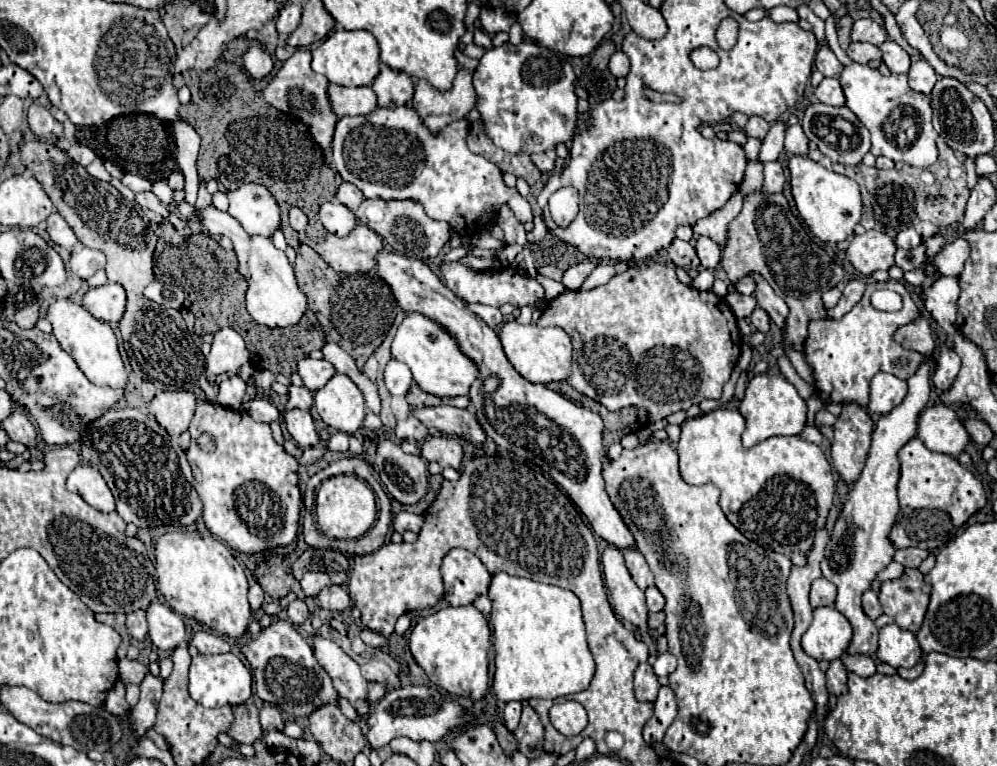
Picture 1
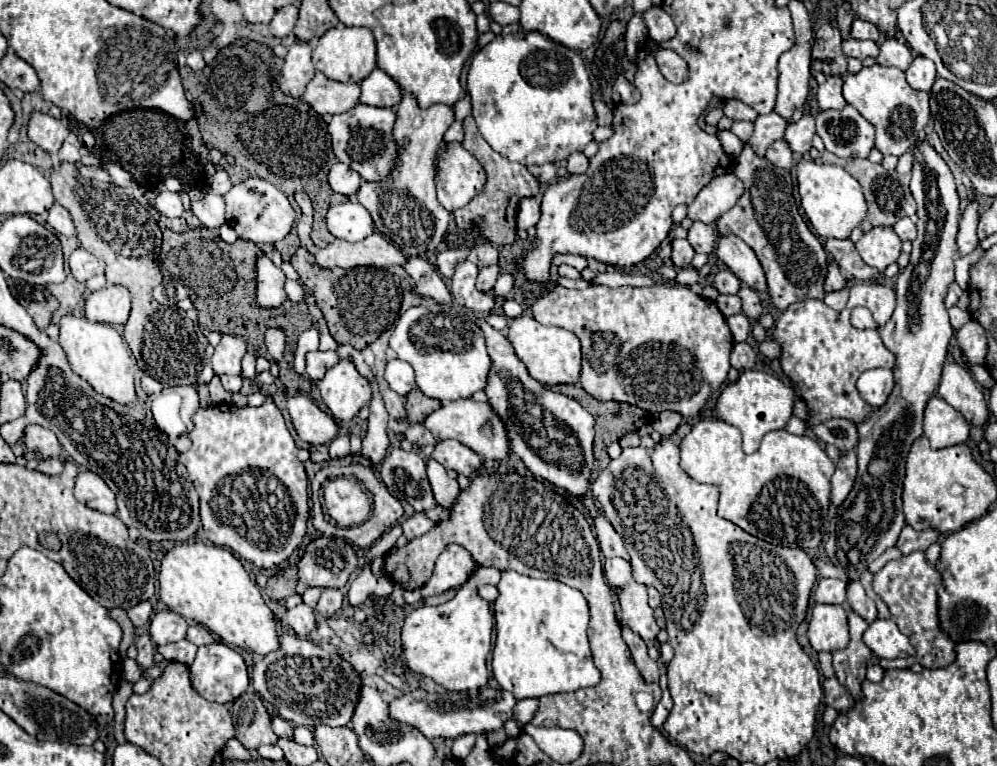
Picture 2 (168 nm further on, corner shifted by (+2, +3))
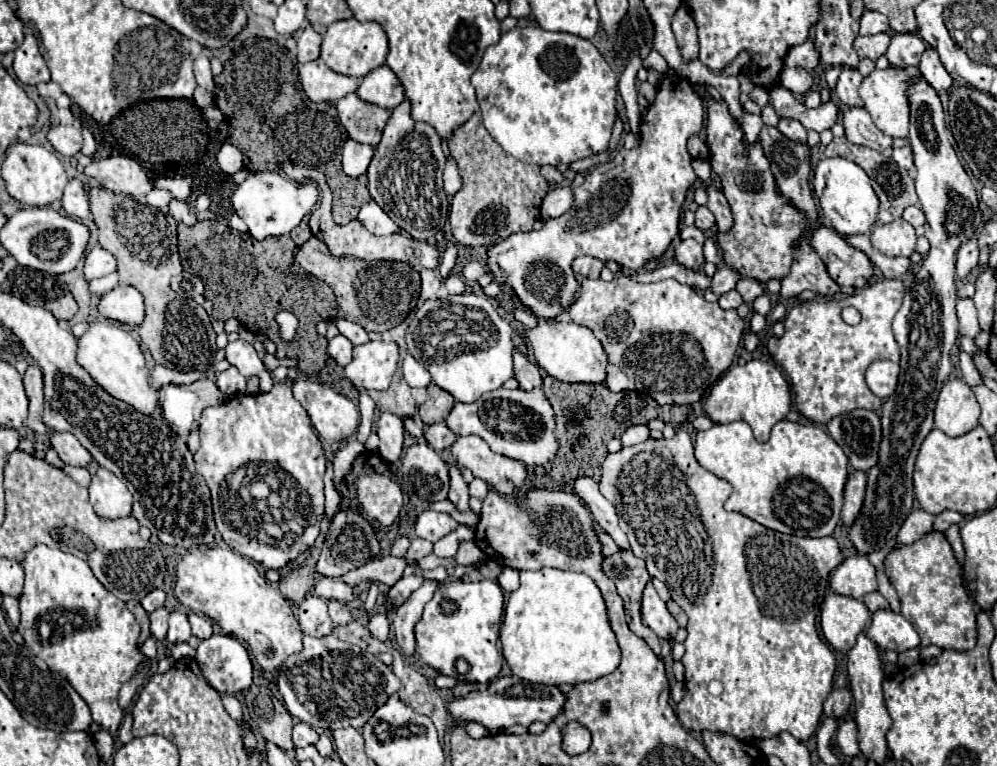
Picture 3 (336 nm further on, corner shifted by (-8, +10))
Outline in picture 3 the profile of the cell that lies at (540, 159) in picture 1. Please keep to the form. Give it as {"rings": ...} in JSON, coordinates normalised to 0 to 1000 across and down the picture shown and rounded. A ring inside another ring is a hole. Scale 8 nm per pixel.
{"rings":[[[553,215],[543,218],[543,228],[549,234],[549,239],[551,239],[553,244],[559,244],[559,242],[565,239],[565,228],[563,228],[563,223],[561,223],[559,218],[553,218]]]}

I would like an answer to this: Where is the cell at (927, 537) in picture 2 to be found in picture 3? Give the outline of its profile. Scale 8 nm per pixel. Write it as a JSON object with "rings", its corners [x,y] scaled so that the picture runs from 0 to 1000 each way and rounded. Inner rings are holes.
{"rings":[[[946,667],[946,670],[940,672],[940,678],[938,678],[938,683],[936,683],[936,691],[942,693],[942,696],[948,696],[948,693],[952,691],[952,685],[964,683],[966,678],[968,678],[968,675],[966,675],[964,670],[960,670],[960,667]]]}

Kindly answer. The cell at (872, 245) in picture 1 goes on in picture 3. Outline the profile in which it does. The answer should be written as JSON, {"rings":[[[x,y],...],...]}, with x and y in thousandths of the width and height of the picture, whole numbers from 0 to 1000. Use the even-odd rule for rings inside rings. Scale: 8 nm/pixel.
{"rings":[[[898,286],[874,302],[874,320],[890,336],[914,336],[918,317],[918,296],[906,286]]]}

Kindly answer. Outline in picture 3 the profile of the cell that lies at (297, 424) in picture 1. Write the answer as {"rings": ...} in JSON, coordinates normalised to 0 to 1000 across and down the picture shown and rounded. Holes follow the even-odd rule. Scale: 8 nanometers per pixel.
{"rings":[[[296,497],[294,516],[310,539],[320,570],[328,576],[350,573],[360,555],[358,529],[328,500]]]}

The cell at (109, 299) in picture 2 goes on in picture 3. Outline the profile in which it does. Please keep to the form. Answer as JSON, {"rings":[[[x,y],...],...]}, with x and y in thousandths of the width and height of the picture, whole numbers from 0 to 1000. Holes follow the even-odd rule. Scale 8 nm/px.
{"rings":[[[119,372],[99,393],[99,409],[111,419],[127,422],[127,424],[141,424],[145,414],[143,388],[131,372]]]}

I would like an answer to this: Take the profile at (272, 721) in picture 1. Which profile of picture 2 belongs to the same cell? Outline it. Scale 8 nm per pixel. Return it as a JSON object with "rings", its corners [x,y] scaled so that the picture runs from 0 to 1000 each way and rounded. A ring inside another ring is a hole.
{"rings":[[[274,935],[272,937],[272,948],[274,948],[274,956],[280,961],[280,963],[294,963],[294,948],[290,943],[286,943],[286,937],[282,935]]]}

